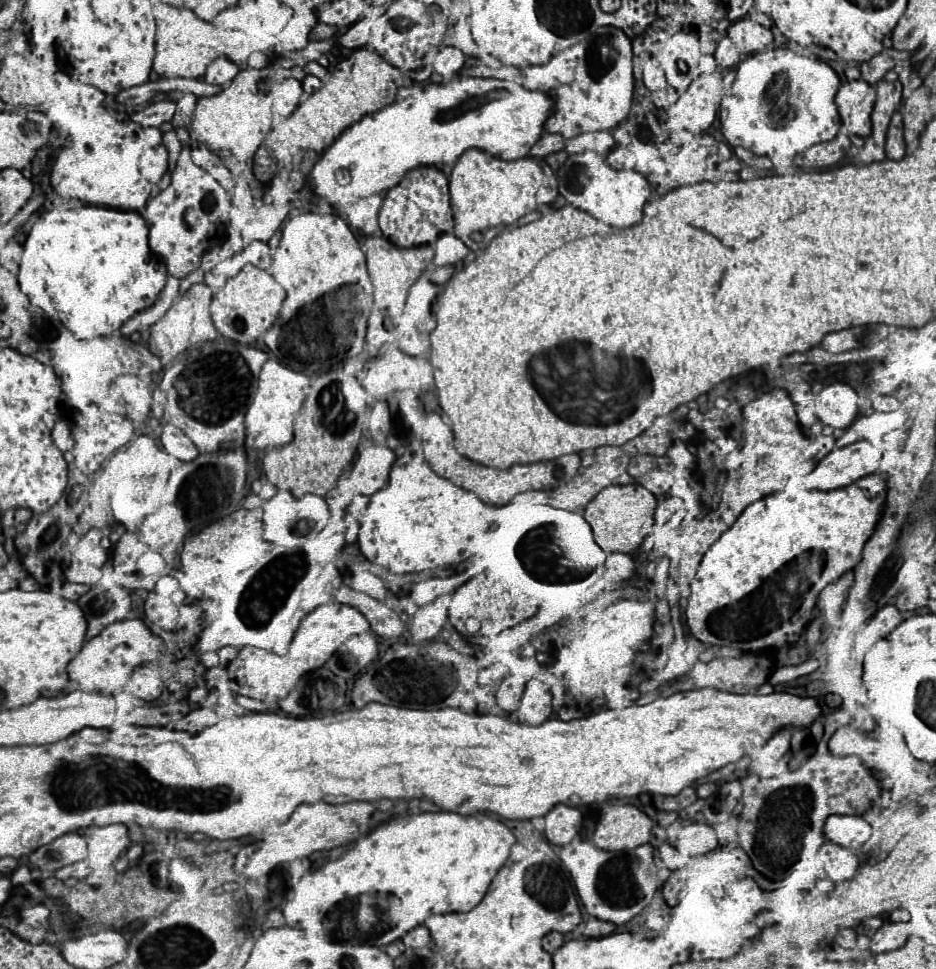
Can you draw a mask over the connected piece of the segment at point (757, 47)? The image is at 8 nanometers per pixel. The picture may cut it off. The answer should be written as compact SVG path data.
M739 19L739 21L731 23L727 35L737 45L741 55L751 55L751 53L763 51L773 41L773 33L767 27L753 23L749 19Z

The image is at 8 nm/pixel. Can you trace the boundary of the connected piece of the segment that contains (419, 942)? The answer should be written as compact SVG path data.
M419 925L415 929L411 929L405 937L403 937L403 943L411 949L417 949L417 947L425 947L431 943L431 935L429 935L429 929L425 925Z

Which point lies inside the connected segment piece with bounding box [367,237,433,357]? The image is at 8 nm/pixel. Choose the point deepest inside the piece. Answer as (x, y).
(393, 270)

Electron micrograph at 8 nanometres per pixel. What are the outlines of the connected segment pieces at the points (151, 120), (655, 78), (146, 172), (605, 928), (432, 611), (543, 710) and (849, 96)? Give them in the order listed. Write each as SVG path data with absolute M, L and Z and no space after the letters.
M165 99L165 101L155 101L145 105L141 111L133 113L131 119L141 127L161 127L161 123L171 121L173 115L175 115L175 103Z
M647 59L645 65L643 65L643 83L649 91L655 91L655 89L665 89L667 87L667 81L665 81L665 75L659 67L659 63L655 59Z
M157 145L153 149L147 149L141 155L139 169L149 183L157 185L161 181L161 177L167 173L167 149L165 149L165 145Z
M589 919L585 925L583 925L583 935L585 937L605 937L605 935L611 935L615 933L615 925L609 923L609 921L601 921L601 919Z
M435 599L433 603L421 607L413 615L413 621L409 627L411 639L415 639L417 643L435 639L441 633L445 621L447 621L447 603L445 599Z
M531 679L527 683L527 689L525 689L523 697L521 697L519 709L515 711L517 719L521 723L527 723L527 725L541 725L553 713L551 699L553 697L551 697L549 685L541 683L539 679Z
M845 81L835 97L841 123L849 135L869 137L871 133L871 111L875 105L875 87L867 81Z

